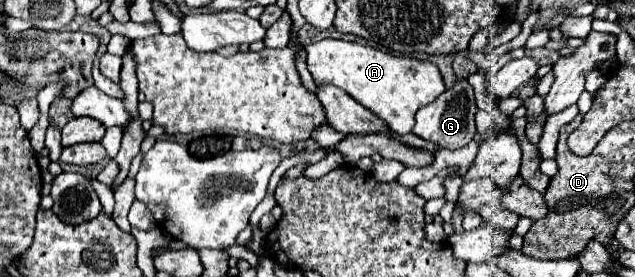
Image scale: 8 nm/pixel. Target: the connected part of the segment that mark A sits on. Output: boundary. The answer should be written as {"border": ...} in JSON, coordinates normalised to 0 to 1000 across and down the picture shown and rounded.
{"border":[[[506,144],[480,166],[480,181],[483,245],[499,303],[528,296],[528,310],[540,318],[625,484],[644,484],[657,397],[679,375],[701,332],[691,245],[672,217],[619,202],[584,166],[543,144]]]}

